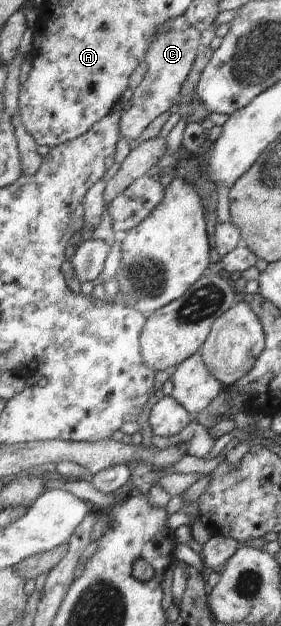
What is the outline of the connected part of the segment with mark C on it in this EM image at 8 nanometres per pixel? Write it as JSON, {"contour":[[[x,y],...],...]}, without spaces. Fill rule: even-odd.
{"contour":[[[184,17],[168,21],[152,41],[143,62],[148,66],[147,72],[141,83],[123,100],[122,120],[120,121],[121,137],[127,142],[139,141],[143,131],[165,111],[179,97],[183,83],[187,81],[191,67],[197,59],[198,48],[201,47],[201,29],[190,24]]]}

